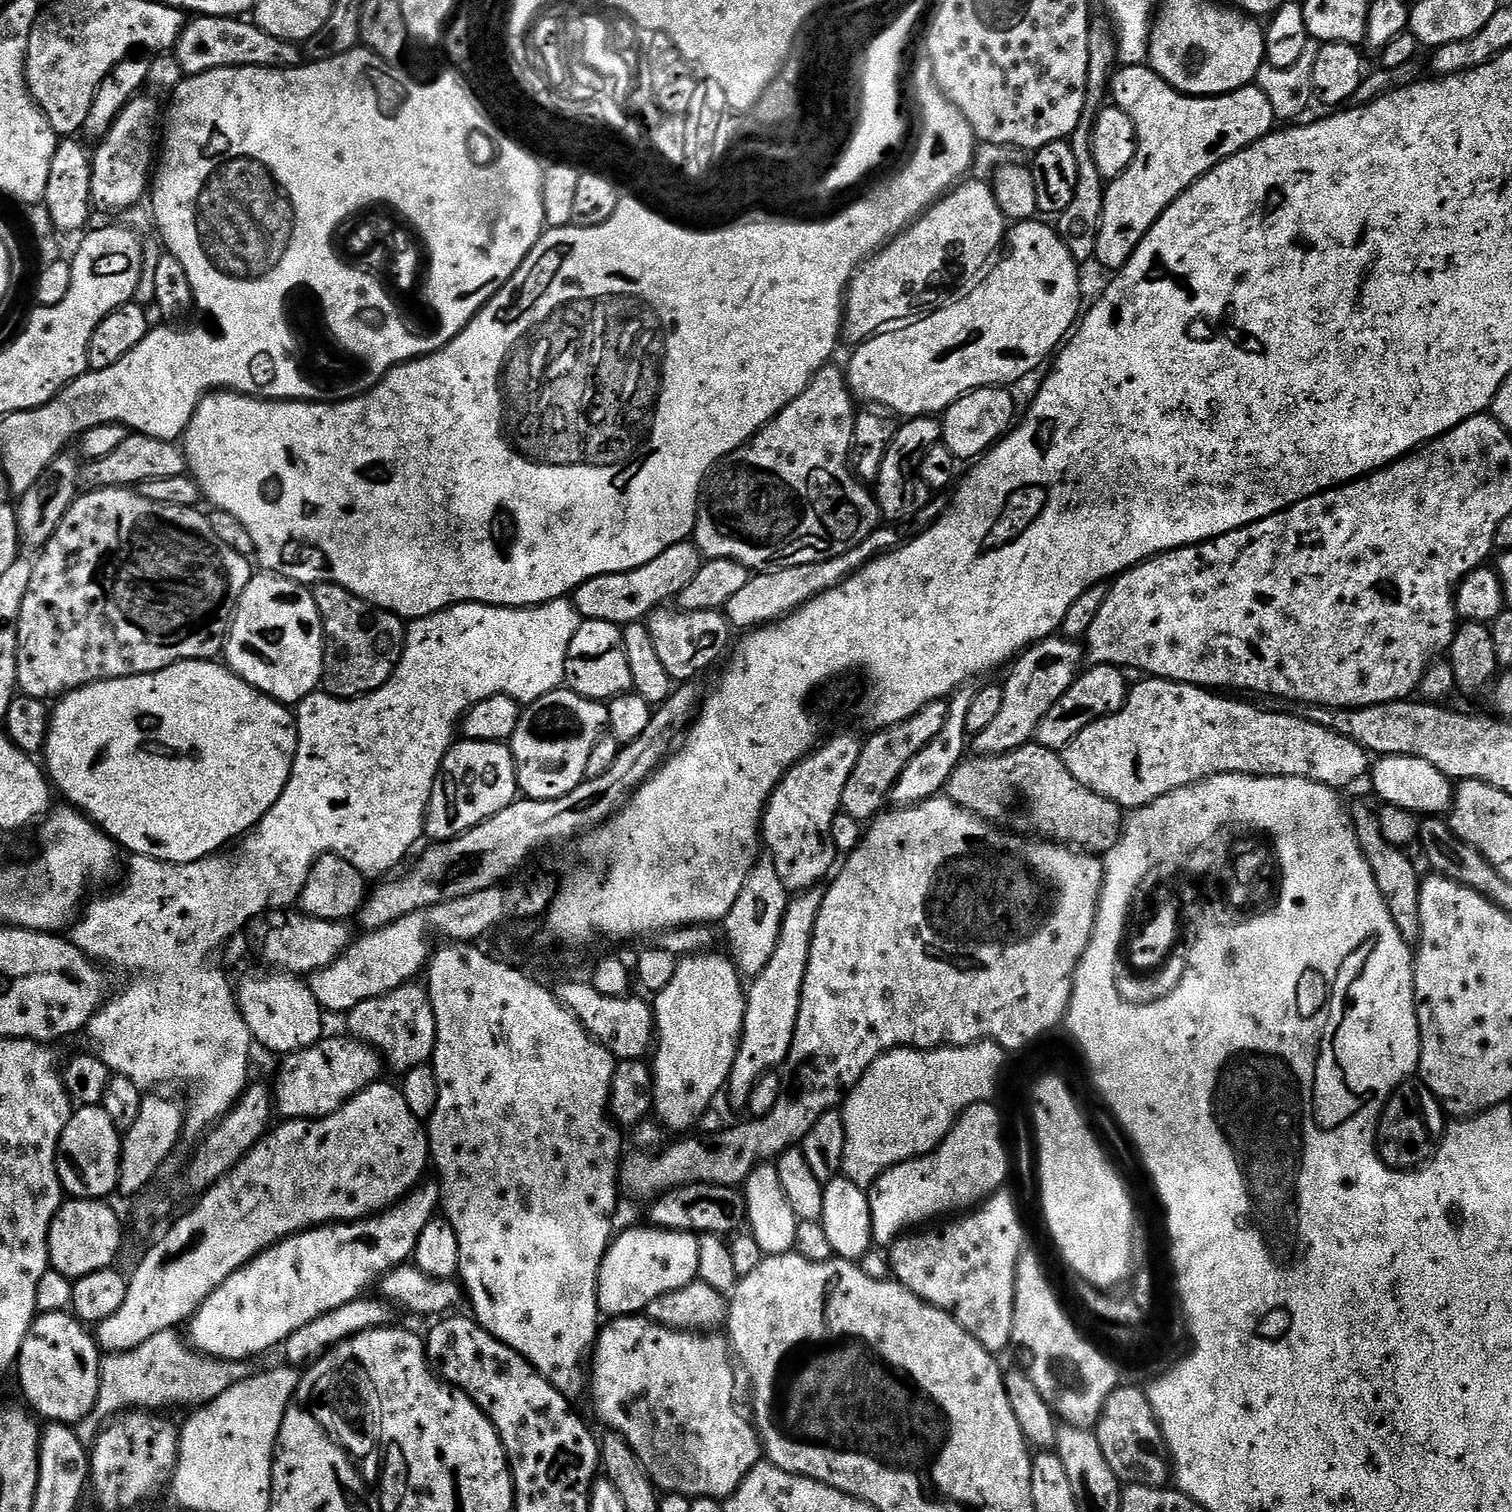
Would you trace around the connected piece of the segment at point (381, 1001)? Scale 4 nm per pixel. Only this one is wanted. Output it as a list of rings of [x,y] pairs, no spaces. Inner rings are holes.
[[[409,982],[387,996],[367,1000],[347,1013],[347,1031],[380,1053],[383,1063],[397,1074],[409,1072],[431,1061],[436,1050],[436,1019],[427,991],[419,983]]]

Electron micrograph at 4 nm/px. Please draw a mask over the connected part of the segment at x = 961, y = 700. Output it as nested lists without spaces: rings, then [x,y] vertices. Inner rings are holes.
[[[968,690],[957,691],[951,697],[946,726],[942,726],[942,734],[938,734],[938,738],[934,738],[934,742],[930,742],[930,746],[918,750],[918,754],[914,754],[914,758],[910,758],[910,766],[906,766],[906,770],[902,770],[898,782],[892,788],[890,800],[893,805],[921,804],[924,800],[941,795],[947,789],[954,770],[966,756],[966,737],[968,736],[966,710],[970,710],[971,701],[972,692]]]

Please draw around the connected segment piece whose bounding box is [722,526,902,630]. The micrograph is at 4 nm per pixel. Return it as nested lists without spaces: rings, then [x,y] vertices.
[[[881,526],[866,538],[854,550],[842,554],[833,560],[826,562],[814,562],[810,566],[790,566],[781,572],[762,572],[749,575],[746,586],[730,598],[730,602],[724,605],[722,611],[731,627],[739,630],[751,630],[762,628],[766,624],[775,624],[778,620],[783,620],[791,612],[801,608],[806,602],[810,602],[818,594],[838,586],[848,576],[853,576],[856,571],[864,567],[877,556],[883,556],[886,552],[892,552],[900,547],[902,537],[892,528]]]

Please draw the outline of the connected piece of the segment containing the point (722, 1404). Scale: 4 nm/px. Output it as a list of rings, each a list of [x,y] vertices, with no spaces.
[[[637,1314],[635,1316],[621,1316],[612,1318],[601,1327],[594,1345],[594,1351],[590,1356],[590,1396],[592,1392],[592,1404],[596,1407],[596,1412],[600,1415],[600,1420],[605,1425],[605,1429],[622,1434],[626,1442],[638,1454],[642,1466],[648,1472],[648,1477],[656,1483],[657,1489],[661,1493],[673,1492],[679,1496],[695,1498],[710,1498],[721,1502],[733,1496],[738,1490],[738,1486],[754,1470],[754,1466],[761,1463],[762,1445],[760,1443],[760,1433],[757,1432],[755,1423],[744,1416],[736,1413],[736,1400],[732,1395],[736,1392],[736,1372],[734,1367],[734,1356],[730,1351],[730,1345],[723,1335],[720,1334],[701,1334],[699,1332],[680,1332],[676,1328],[667,1328],[661,1324],[656,1324],[648,1319],[647,1315]]]

